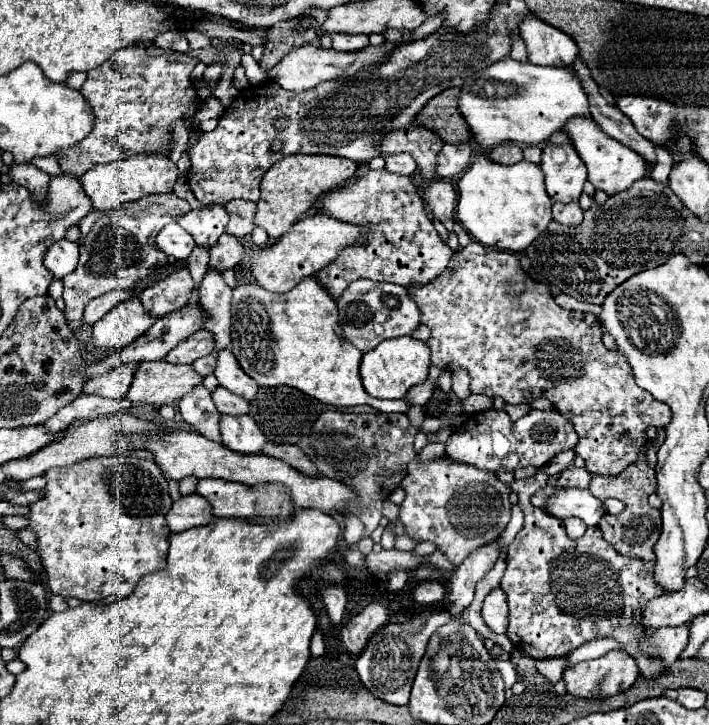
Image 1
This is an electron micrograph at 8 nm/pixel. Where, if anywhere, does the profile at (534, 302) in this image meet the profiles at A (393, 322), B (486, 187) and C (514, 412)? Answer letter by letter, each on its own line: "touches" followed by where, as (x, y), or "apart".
A: touches (416, 305)
B: touches (495, 248)
C: touches (517, 404)

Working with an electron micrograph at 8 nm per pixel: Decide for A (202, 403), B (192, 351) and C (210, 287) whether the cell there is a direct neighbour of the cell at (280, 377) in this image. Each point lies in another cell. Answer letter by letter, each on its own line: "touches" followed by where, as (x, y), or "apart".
A: apart
B: apart
C: touches (231, 318)

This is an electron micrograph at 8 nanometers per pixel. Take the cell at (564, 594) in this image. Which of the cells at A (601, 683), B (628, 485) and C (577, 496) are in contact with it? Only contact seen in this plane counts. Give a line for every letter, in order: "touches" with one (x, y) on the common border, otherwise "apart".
A: touches (634, 660)
B: touches (616, 550)
C: touches (551, 515)

